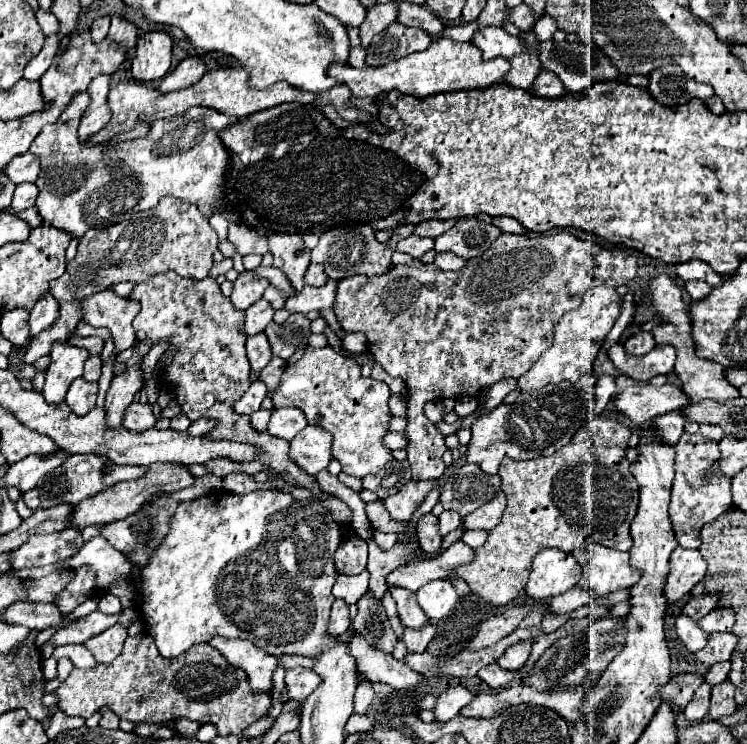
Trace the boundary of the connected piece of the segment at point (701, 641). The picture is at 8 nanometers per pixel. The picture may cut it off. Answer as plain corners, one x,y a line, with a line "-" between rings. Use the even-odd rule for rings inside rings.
677,616
677,624
675,624
677,636
681,638
681,642
691,650
697,652
707,644
707,634
701,630
701,626
689,618
689,616

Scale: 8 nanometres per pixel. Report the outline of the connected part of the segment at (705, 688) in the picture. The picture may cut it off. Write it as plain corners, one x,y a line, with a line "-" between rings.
701,684
693,696
693,700
685,706
683,714
685,714
685,720
689,724
695,724
695,722
701,722
705,720
707,716
707,710
709,710
709,692
711,692
711,686
709,684

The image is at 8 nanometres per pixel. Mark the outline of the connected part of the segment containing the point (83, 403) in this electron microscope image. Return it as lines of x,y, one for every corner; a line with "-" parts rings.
77,378
65,396
65,404
77,416
89,414
95,408
95,400
97,400
97,382
87,382
83,378

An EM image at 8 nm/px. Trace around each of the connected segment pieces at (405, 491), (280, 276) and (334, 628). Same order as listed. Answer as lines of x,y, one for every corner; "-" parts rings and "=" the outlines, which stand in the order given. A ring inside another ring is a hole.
411,480
397,494
385,498
383,504
385,504
387,512
391,514
391,520
407,522
431,488
433,488
433,482
415,482
415,480
=
257,266
255,270
251,270
255,276
259,276
259,278
267,278
269,280
269,284
273,286
273,288
277,288
279,292
283,292
283,296
285,298
293,298
295,296
295,290
293,290
293,286
291,286
291,282
287,280
287,276
279,270
279,268
275,268
275,266
=
337,598
331,606
331,622
329,622
329,632
331,636
339,636
343,632
347,632
351,626
351,618
349,618
349,606
345,600

